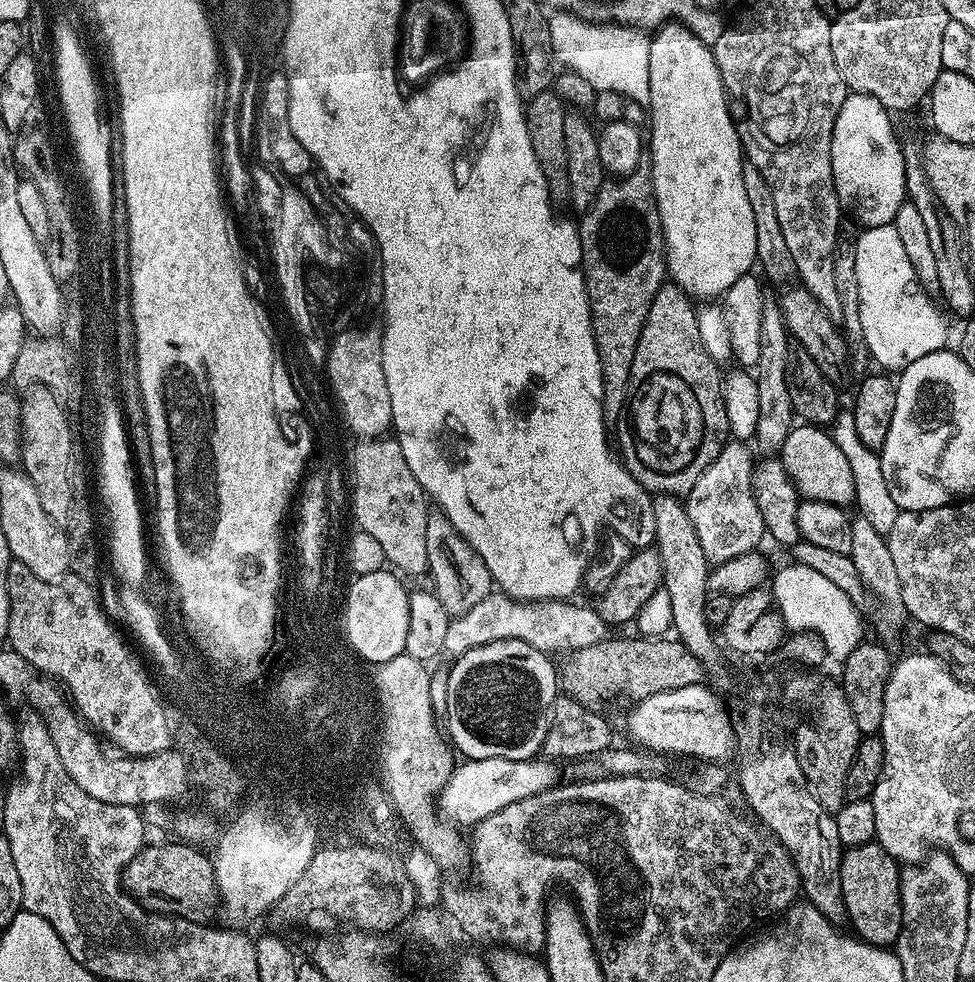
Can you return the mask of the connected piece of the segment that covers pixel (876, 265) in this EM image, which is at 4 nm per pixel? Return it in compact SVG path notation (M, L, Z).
M887 224L886 226L878 226L877 228L864 228L863 231L859 233L856 237L856 273L858 274L858 298L860 299L860 317L862 318L862 330L864 331L864 341L868 347L869 357L873 361L876 360L881 364L881 369L892 370L888 368L896 368L895 370L902 370L906 366L910 366L914 362L918 362L918 358L922 358L926 354L931 352L939 352L945 347L944 344L948 340L948 324L944 321L945 313L942 311L941 305L931 300L927 296L925 285L921 284L919 280L916 279L916 274L914 272L914 266L910 264L910 258L906 255L906 250L902 246L902 242L898 238L898 230L892 225Z

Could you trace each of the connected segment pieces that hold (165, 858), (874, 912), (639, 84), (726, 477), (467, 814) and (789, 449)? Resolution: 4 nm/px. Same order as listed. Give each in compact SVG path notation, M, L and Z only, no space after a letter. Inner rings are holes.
M183 842L152 844L140 849L140 853L124 867L124 886L149 912L183 916L195 924L211 925L218 912L216 875L212 860L204 857L199 847Z
M875 842L849 847L840 858L840 889L847 919L852 919L855 935L867 944L895 945L902 930L902 902L900 901L901 869L897 861Z
M553 11L548 17L552 50L565 69L582 74L590 86L598 90L618 90L634 98L634 102L647 105L650 86L649 37L641 29L622 24L593 22L575 16L573 12Z
M729 439L724 449L710 462L710 466L694 482L692 491L687 493L686 507L694 528L698 530L698 540L706 554L709 565L715 566L738 555L753 551L766 529L762 522L762 510L758 510L756 495L752 489L753 449L739 439Z
M482 758L481 760L464 760L457 763L452 771L452 776L445 782L444 788L438 792L438 808L445 821L453 820L456 824L475 826L485 820L490 814L502 810L502 806L510 806L510 802L518 802L547 788L555 788L558 783L556 768L551 759L533 758L531 760L511 760L510 758Z
M807 422L793 425L778 452L781 464L805 499L825 502L838 508L848 503L851 505L855 501L850 464L844 452L825 429Z

